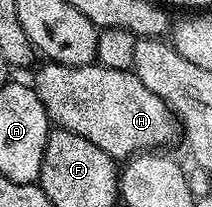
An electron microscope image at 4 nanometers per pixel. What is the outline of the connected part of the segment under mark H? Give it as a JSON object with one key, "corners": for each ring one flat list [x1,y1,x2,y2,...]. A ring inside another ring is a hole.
{"corners":[[44,62,44,66,36,73,33,86,38,99,45,105,47,118,54,126,77,133,77,137,85,137,85,141,93,141,97,149,109,153,116,161,126,161,133,155,150,152,152,149,163,149,177,131,177,119,164,99,157,97,150,89,145,89,135,72,109,69,98,65,70,67,64,63]]}

